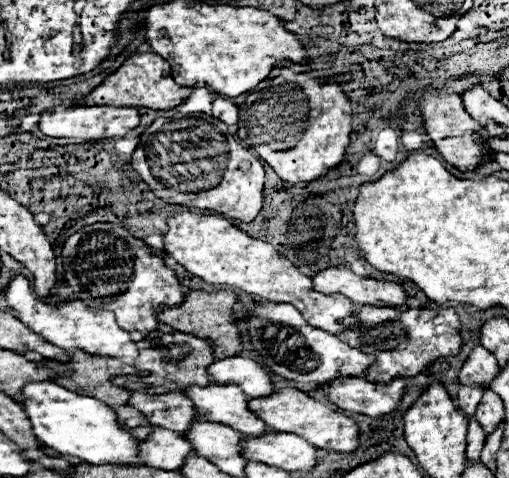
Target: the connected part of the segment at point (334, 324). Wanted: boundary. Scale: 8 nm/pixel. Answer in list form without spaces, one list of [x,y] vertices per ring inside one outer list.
[[[180,212],[168,220],[168,232],[164,234],[166,240],[166,254],[176,258],[190,274],[202,278],[208,284],[226,284],[244,292],[250,292],[254,296],[260,296],[266,302],[288,302],[300,310],[300,314],[308,320],[310,326],[326,330],[330,334],[340,334],[344,330],[358,328],[358,318],[354,316],[354,304],[342,294],[322,294],[314,290],[314,284],[310,276],[302,274],[286,256],[282,256],[272,244],[264,240],[256,240],[236,228],[230,220],[216,216],[216,214],[196,214],[196,212]]]

